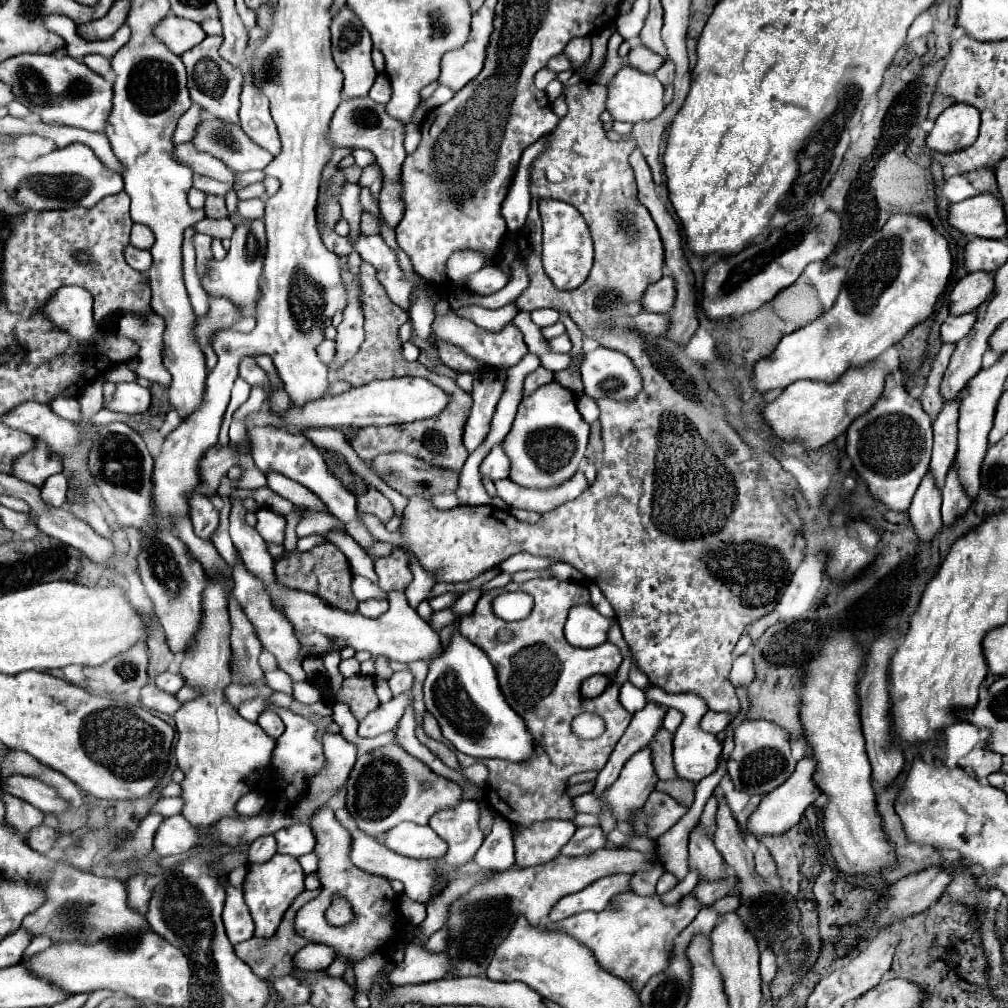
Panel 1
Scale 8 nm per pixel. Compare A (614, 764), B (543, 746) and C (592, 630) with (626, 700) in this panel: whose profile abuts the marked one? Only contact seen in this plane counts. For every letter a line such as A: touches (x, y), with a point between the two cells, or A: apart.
A: touches (641, 707)
B: touches (620, 702)
C: apart

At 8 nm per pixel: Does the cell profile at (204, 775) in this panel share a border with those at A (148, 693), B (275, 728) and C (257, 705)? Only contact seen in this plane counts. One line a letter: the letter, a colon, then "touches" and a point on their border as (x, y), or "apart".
A: touches (177, 709)
B: touches (264, 732)
C: touches (244, 718)

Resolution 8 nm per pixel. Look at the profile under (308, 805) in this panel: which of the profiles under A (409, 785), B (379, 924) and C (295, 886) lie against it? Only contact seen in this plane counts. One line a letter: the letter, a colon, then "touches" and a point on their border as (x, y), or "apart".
A: touches (350, 770)
B: touches (318, 809)
C: apart

